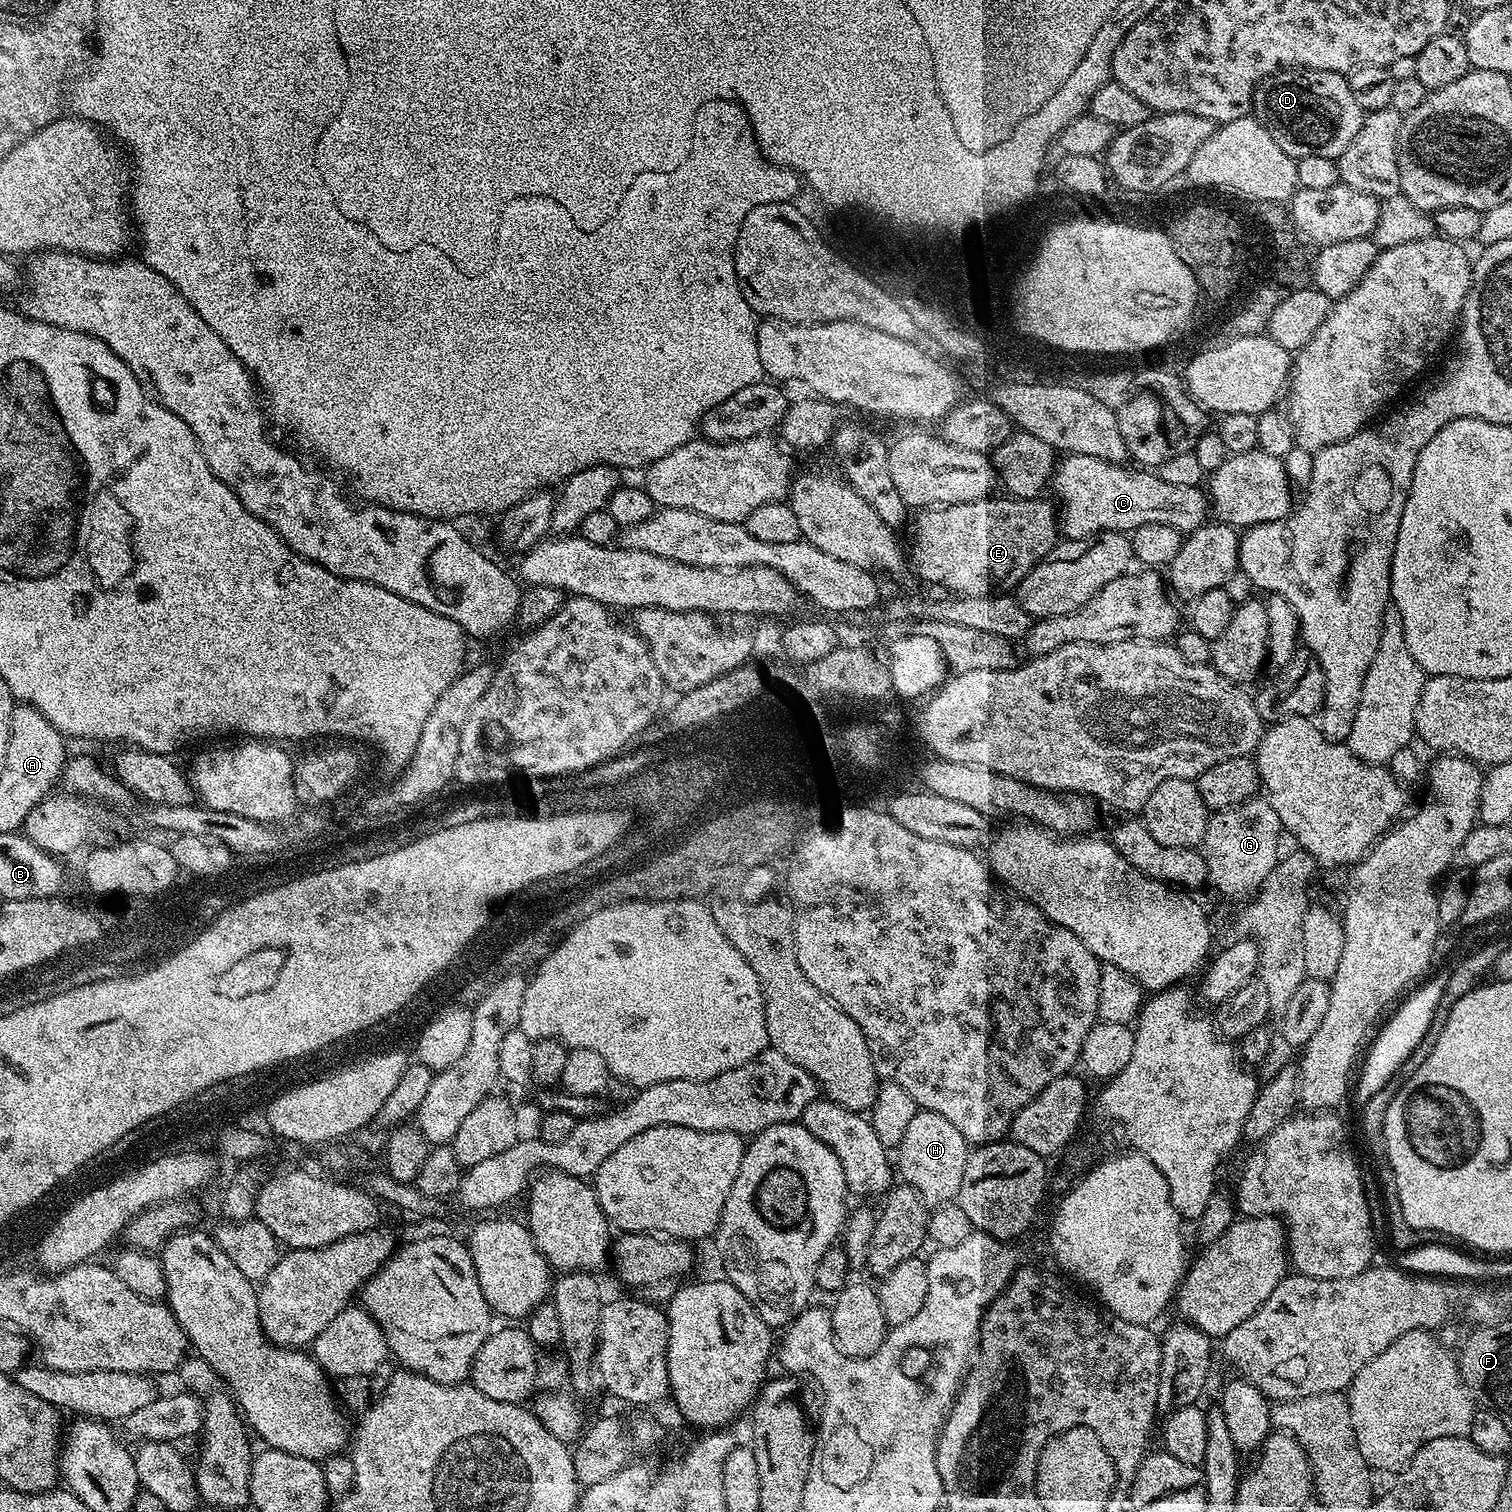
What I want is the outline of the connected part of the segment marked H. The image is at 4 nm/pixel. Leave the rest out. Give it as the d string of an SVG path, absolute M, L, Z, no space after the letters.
M917 1110L914 1118L910 1118L910 1126L902 1134L902 1142L894 1152L894 1164L898 1169L901 1181L918 1192L924 1207L931 1210L955 1201L962 1186L962 1170L966 1170L966 1162L970 1145L958 1129L942 1114Z

